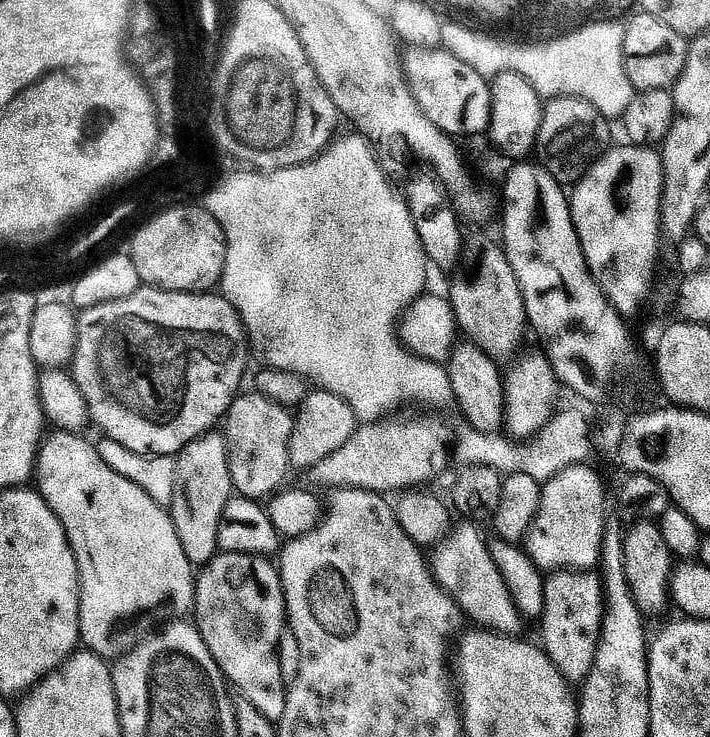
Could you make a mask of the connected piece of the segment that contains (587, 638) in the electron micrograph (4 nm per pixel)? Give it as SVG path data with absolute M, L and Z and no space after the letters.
M556 570L544 581L544 596L544 613L538 620L544 635L542 647L569 684L583 685L596 661L596 648L600 645L600 629L604 623L601 577L592 570Z

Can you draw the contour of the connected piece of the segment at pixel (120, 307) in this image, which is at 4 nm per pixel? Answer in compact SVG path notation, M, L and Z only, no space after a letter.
M142 286L130 298L122 298L114 302L99 304L93 308L85 308L79 313L76 325L76 352L72 355L70 375L76 381L78 390L82 390L82 398L86 398L88 414L93 425L104 431L109 440L118 442L118 446L126 446L126 450L134 450L134 454L143 456L176 456L184 451L190 442L200 436L207 436L212 428L227 417L228 407L241 395L240 383L248 372L248 356L250 357L250 341L248 333L239 314L230 306L230 302L219 294L197 294L194 292L168 292L165 288Z

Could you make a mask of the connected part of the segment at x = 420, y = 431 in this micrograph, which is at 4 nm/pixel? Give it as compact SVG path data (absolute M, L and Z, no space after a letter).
M400 418L361 423L342 450L334 450L330 458L322 458L318 466L307 469L306 476L317 484L317 489L361 488L377 494L416 490L427 485L424 483L444 468L444 436L434 425L424 420L396 419Z

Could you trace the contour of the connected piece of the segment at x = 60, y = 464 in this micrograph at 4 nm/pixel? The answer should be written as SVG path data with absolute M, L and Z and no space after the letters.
M56 430L43 441L38 453L38 491L52 513L60 519L68 545L78 562L83 647L103 660L115 662L165 622L183 617L180 616L183 612L193 611L196 576L194 566L182 550L182 542L178 542L178 530L174 530L169 509L158 506L146 490L110 470L110 466L102 462L99 447L84 439L88 438Z

